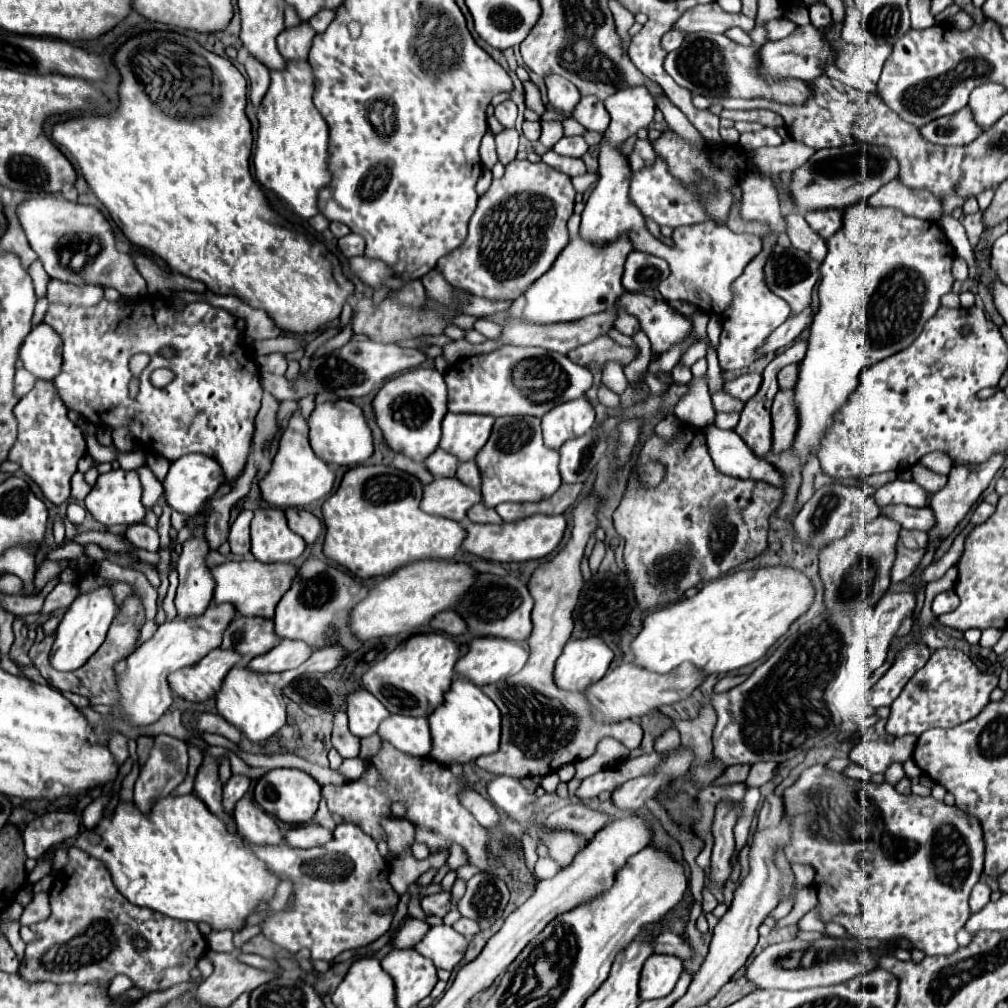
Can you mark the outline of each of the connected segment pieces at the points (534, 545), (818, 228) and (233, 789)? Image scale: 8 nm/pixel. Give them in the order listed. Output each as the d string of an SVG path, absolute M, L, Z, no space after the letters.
M534 514L524 520L516 522L504 522L502 526L486 524L468 524L466 526L466 542L462 542L462 548L494 562L526 562L548 556L562 540L566 532L566 518L564 516L546 516L546 514Z
M824 210L818 214L806 214L806 222L822 240L828 240L842 228L842 210Z
M232 774L230 780L224 784L224 810L228 814L232 814L234 810L234 802L238 802L238 798L242 798L250 788L250 778L244 774Z

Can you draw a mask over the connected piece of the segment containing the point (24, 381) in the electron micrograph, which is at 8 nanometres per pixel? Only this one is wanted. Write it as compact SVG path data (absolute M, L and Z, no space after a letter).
M24 368L16 370L16 376L14 376L14 394L18 398L24 398L34 388L34 382L36 382L36 378L30 376Z

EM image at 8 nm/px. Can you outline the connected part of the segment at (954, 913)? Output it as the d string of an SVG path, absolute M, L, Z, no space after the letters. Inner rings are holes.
M822 764L804 770L802 776L784 790L784 798L794 818L794 842L790 850L786 850L786 858L792 864L810 864L816 870L814 888L824 922L838 922L848 935L862 941L876 938L894 944L906 940L914 950L922 950L926 956L948 956L960 948L956 932L972 914L968 896L972 886L980 880L984 860L982 828L976 818L932 796L902 796L888 782L856 782L838 772L830 772ZM860 792L868 800L864 808L852 804L852 794L856 794L858 800Z

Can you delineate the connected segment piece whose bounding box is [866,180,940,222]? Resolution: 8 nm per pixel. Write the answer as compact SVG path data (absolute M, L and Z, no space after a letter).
M894 180L882 186L866 202L874 208L896 208L920 220L940 220L938 202L934 202L932 194L926 194L926 190L906 190L906 186L898 186Z

